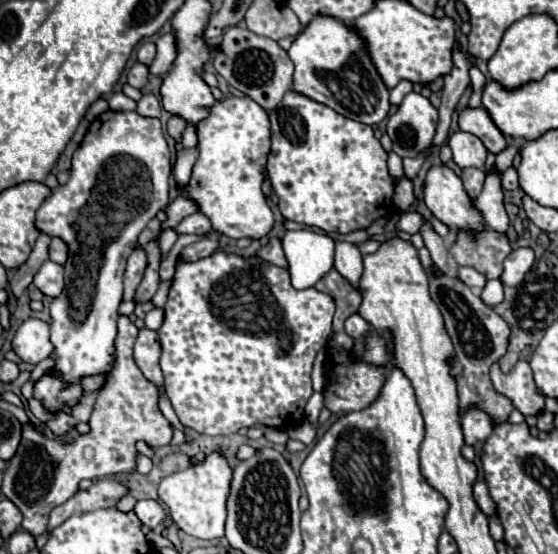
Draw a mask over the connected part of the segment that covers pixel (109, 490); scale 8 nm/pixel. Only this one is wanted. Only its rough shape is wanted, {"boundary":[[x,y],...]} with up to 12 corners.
{"boundary":[[97,478],[51,512],[49,532],[69,516],[115,508],[127,484]]}

